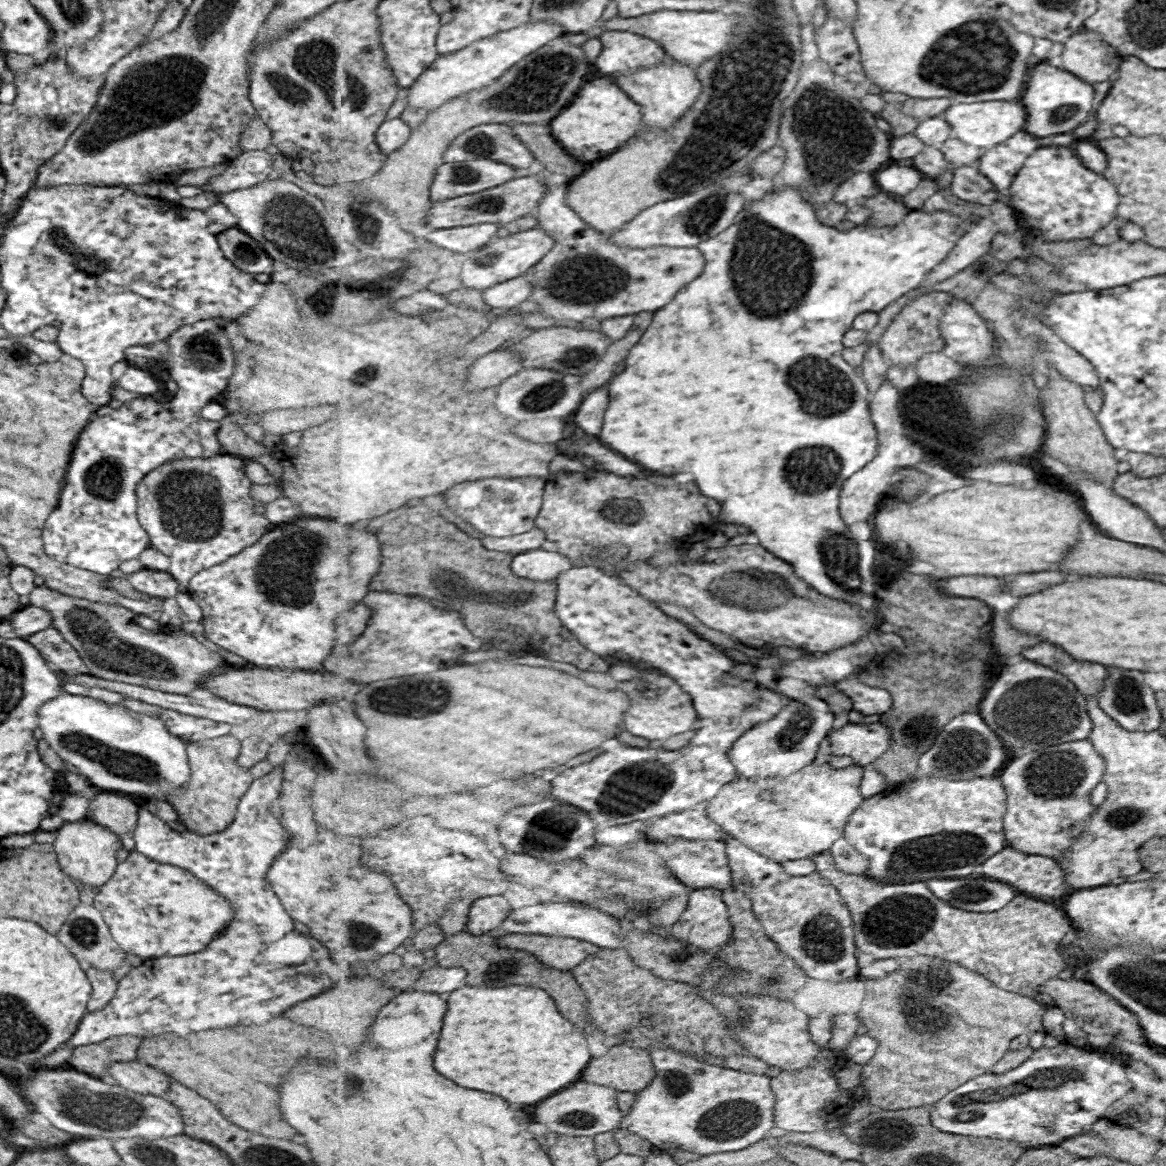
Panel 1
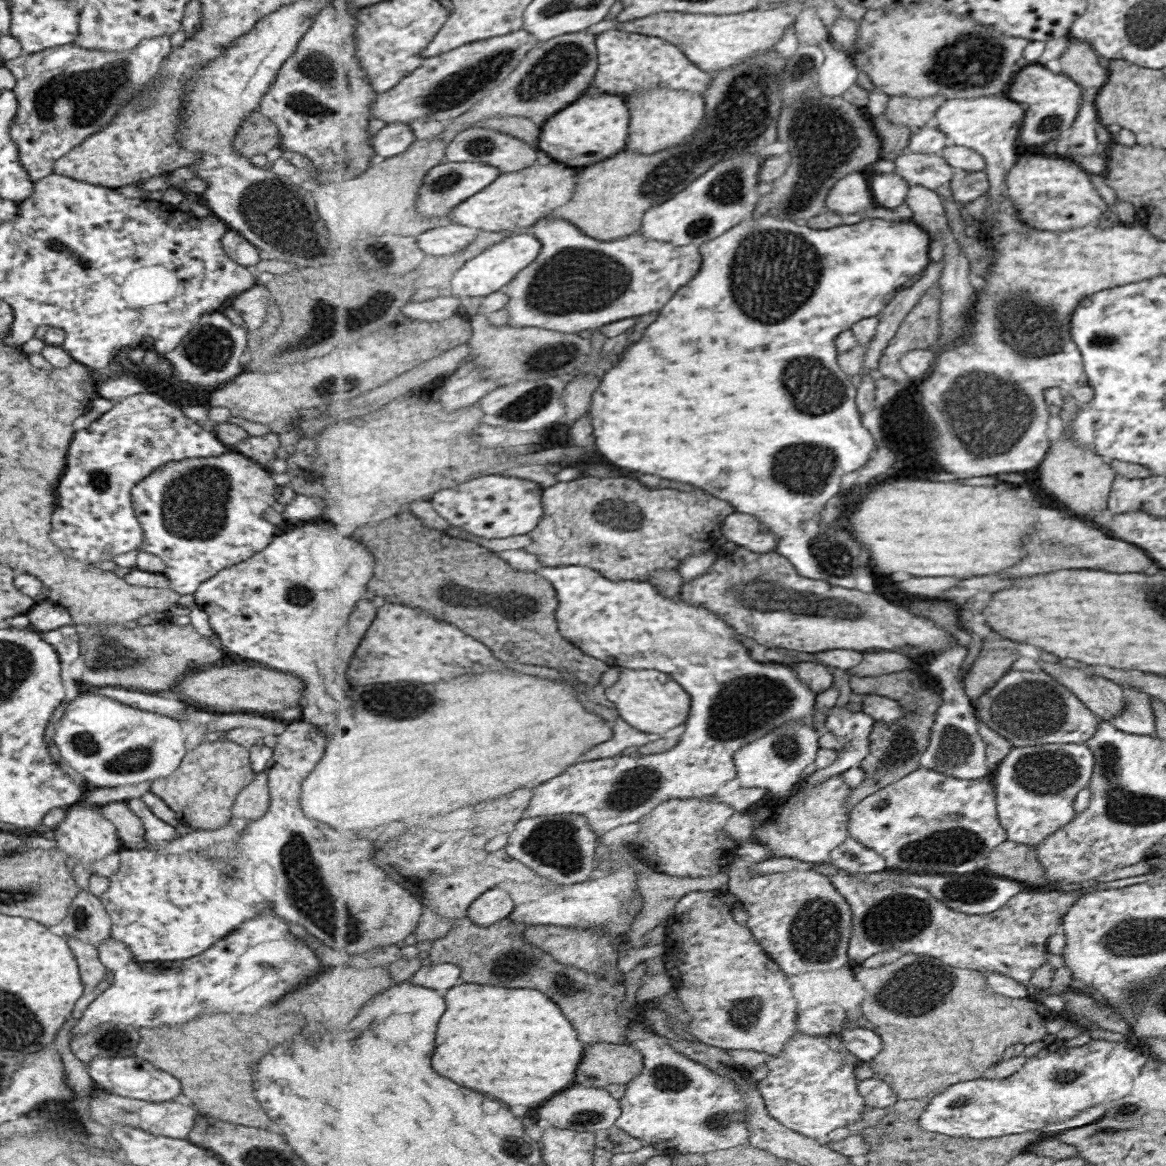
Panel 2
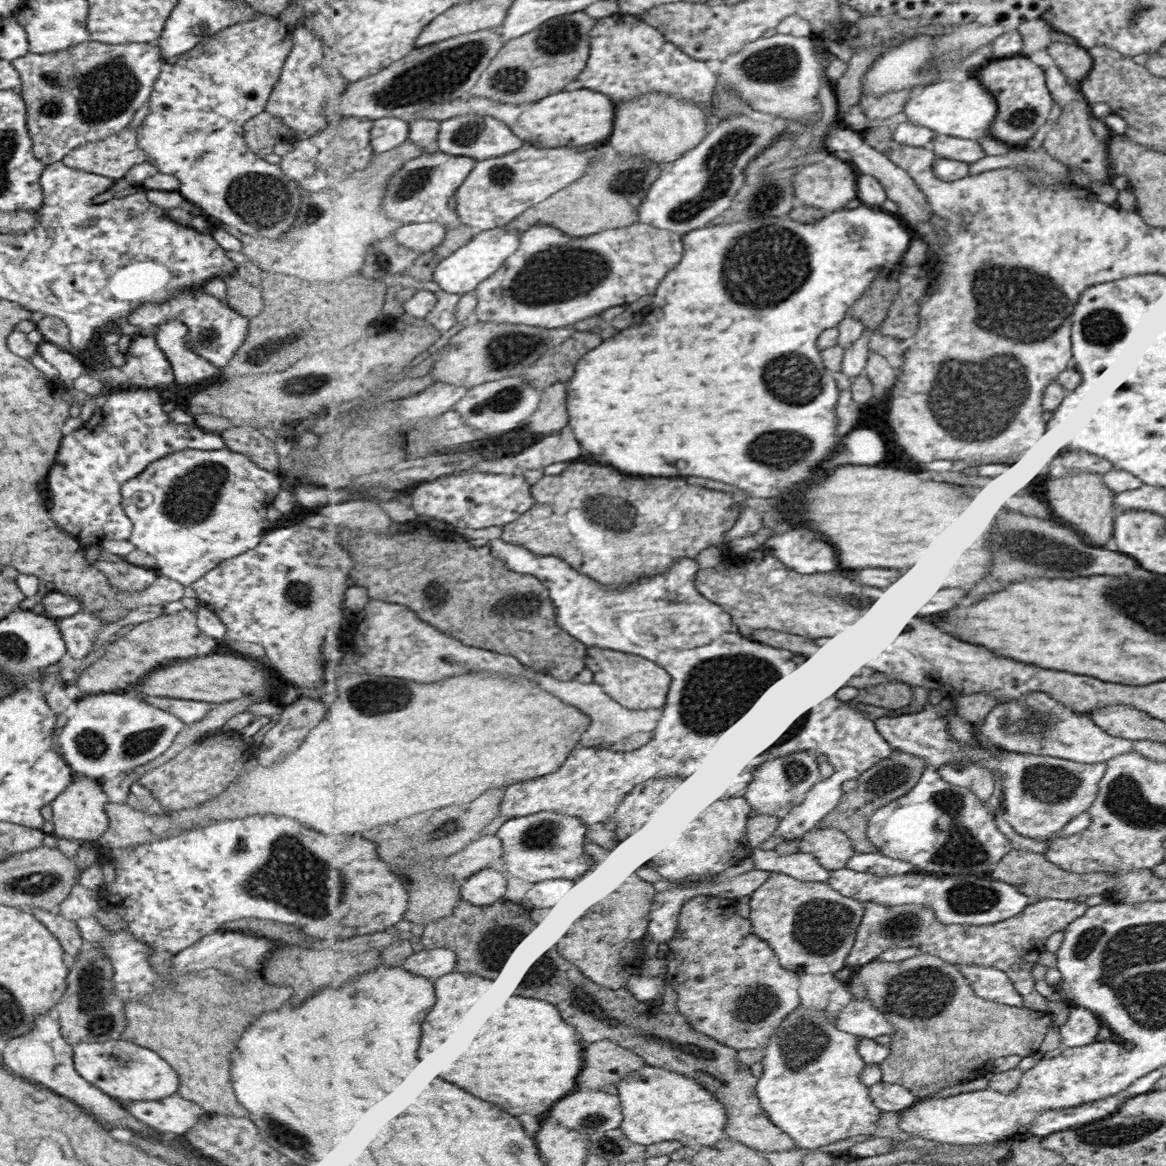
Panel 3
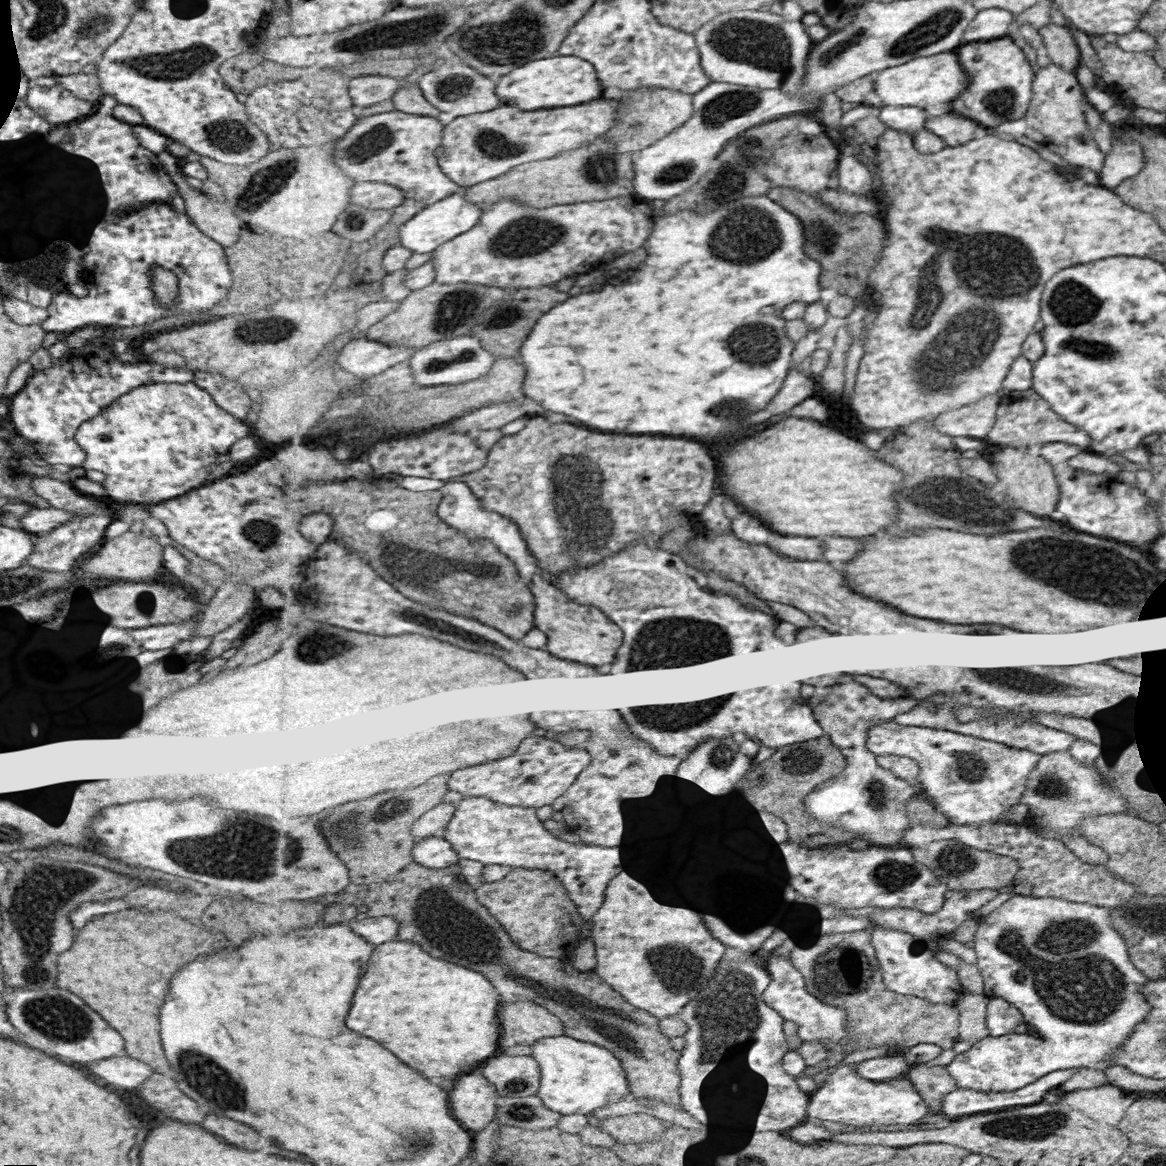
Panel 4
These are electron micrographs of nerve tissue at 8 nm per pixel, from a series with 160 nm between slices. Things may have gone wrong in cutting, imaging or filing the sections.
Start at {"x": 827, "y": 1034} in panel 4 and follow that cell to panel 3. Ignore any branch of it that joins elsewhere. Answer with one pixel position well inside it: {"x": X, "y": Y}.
{"x": 860, "y": 1017}

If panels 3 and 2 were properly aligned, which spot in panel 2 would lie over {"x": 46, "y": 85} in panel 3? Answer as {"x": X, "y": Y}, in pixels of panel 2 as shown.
{"x": 49, "y": 87}

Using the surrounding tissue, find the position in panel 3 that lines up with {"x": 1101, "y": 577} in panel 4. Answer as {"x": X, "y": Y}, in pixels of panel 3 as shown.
{"x": 1164, "y": 614}

